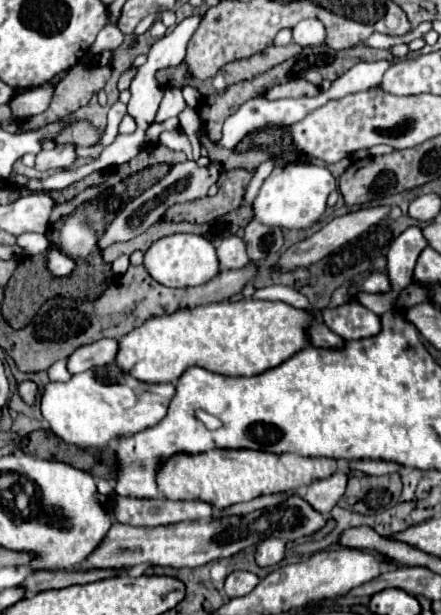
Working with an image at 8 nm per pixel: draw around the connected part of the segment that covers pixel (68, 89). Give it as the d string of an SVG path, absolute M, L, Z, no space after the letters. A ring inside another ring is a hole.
M84 63L74 65L66 73L66 77L56 85L50 107L40 115L34 115L26 121L18 121L18 125L22 129L40 129L56 119L64 119L66 115L84 107L96 91L104 89L110 75L112 65L106 67L88 67Z

